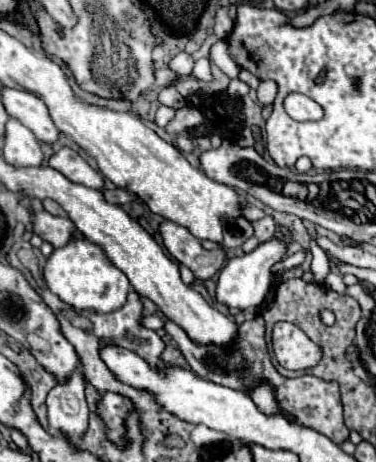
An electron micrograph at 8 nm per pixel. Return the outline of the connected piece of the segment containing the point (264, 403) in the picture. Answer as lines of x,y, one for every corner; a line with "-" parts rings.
261,383
259,387
255,387
253,391
249,391
251,399
257,403
257,407
263,411
263,413
277,413
281,411
279,405
277,405
277,399
275,399
275,389
269,387
267,383

